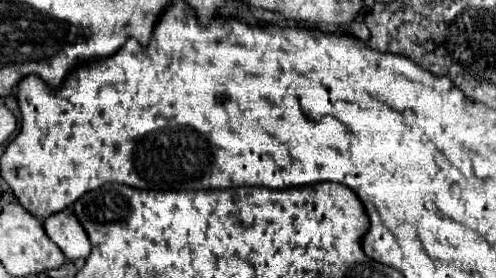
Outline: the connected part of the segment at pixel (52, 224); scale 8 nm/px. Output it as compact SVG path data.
M71 207L45 219L43 227L45 227L49 239L63 251L63 255L69 261L87 259L87 255L91 253L89 237L85 233L85 229L81 227L81 223L77 221Z

